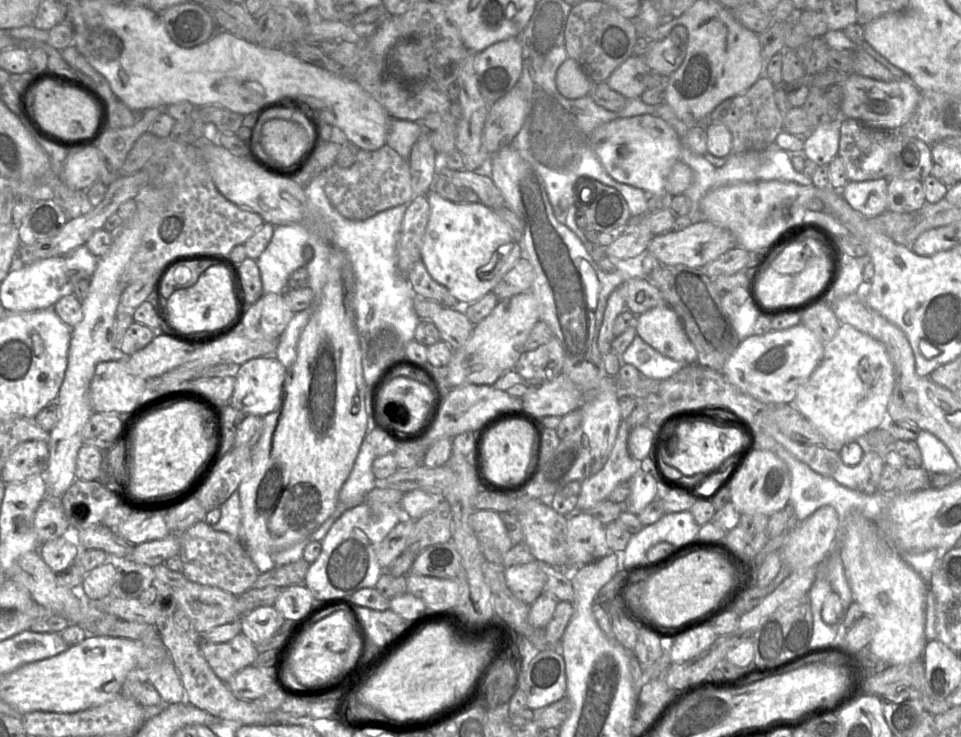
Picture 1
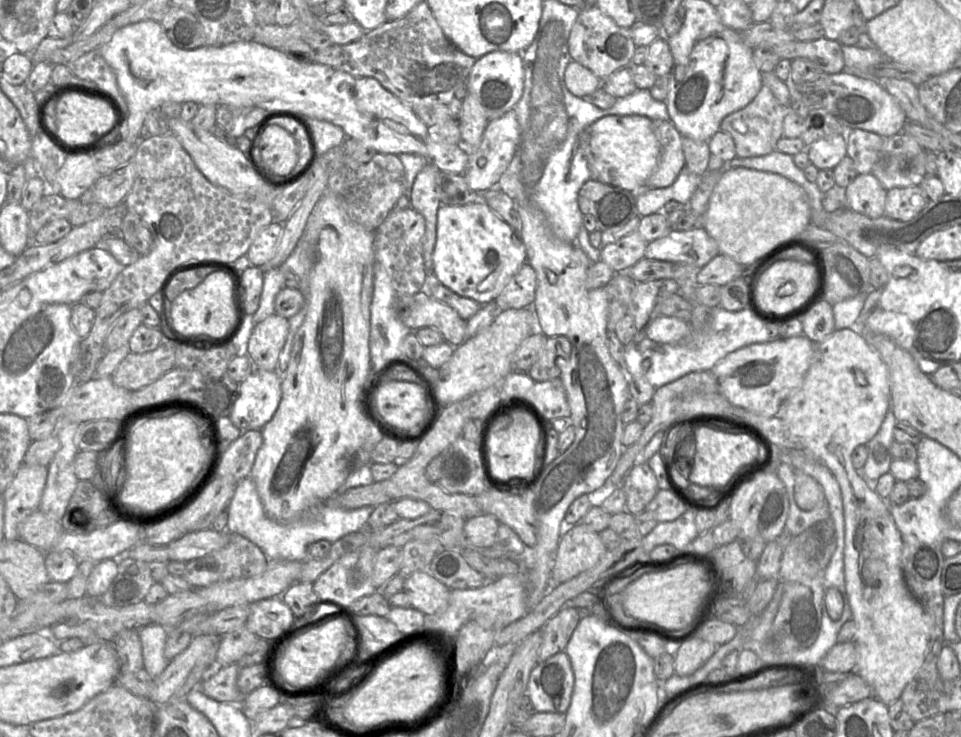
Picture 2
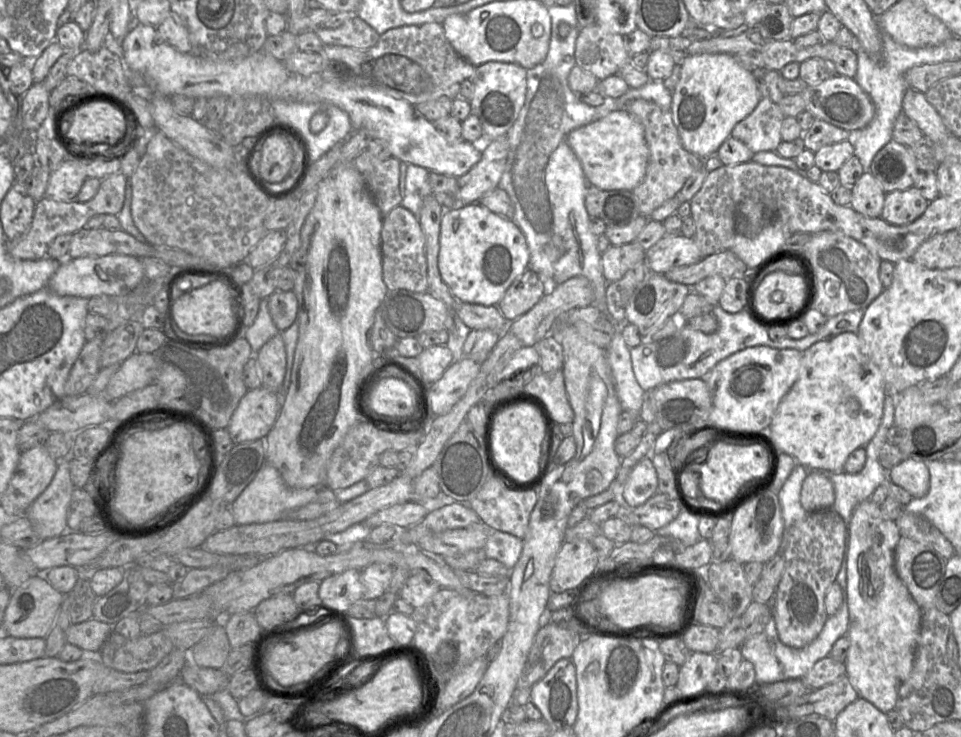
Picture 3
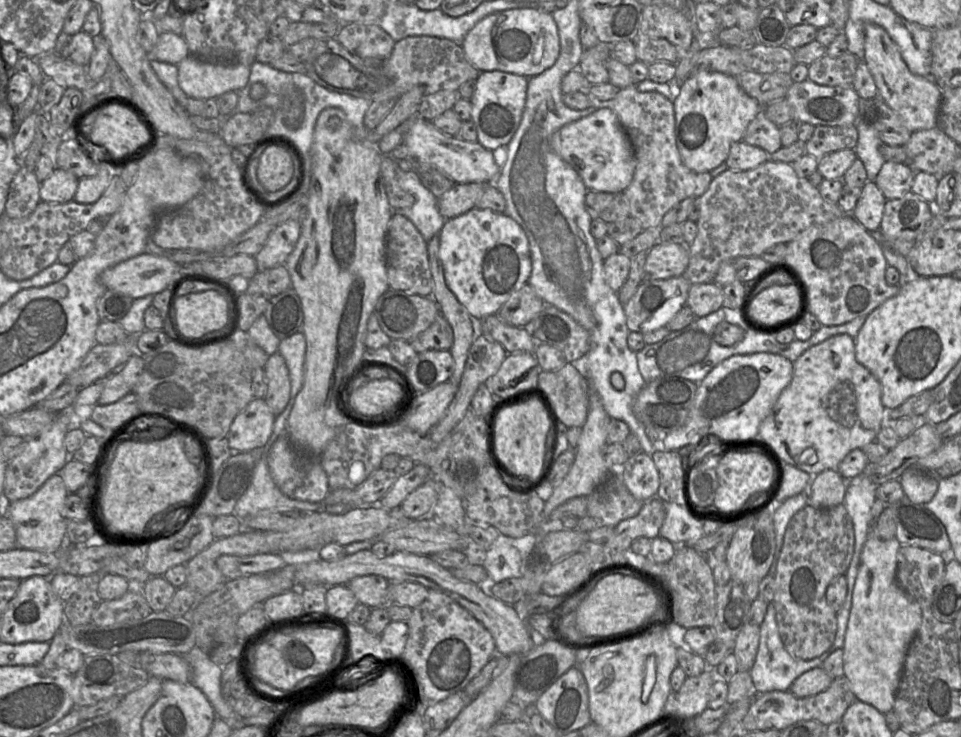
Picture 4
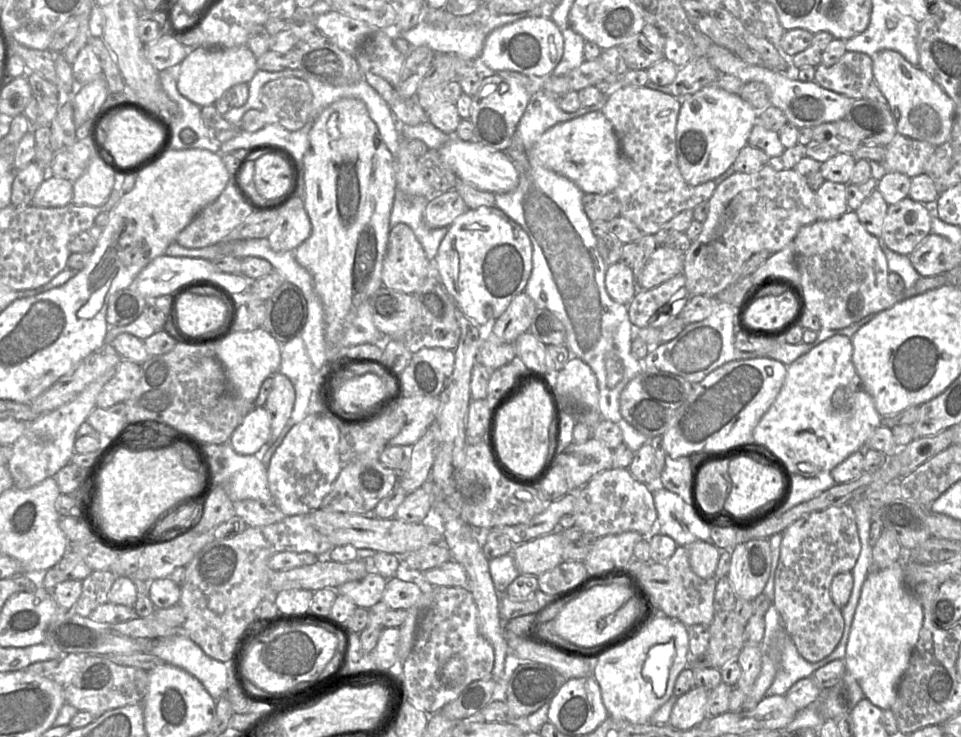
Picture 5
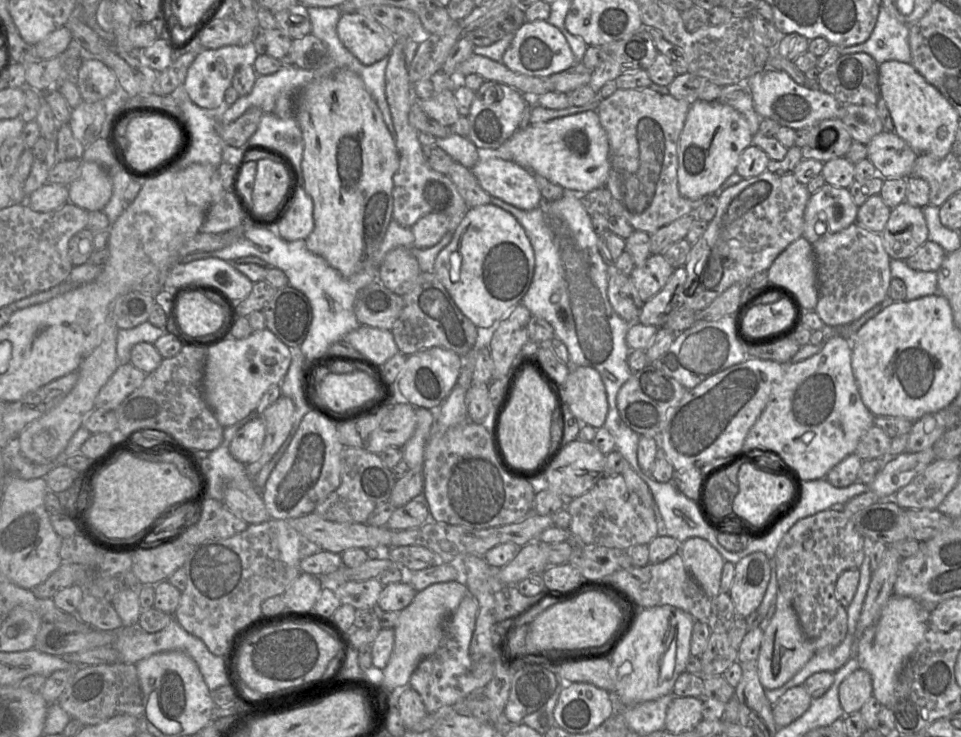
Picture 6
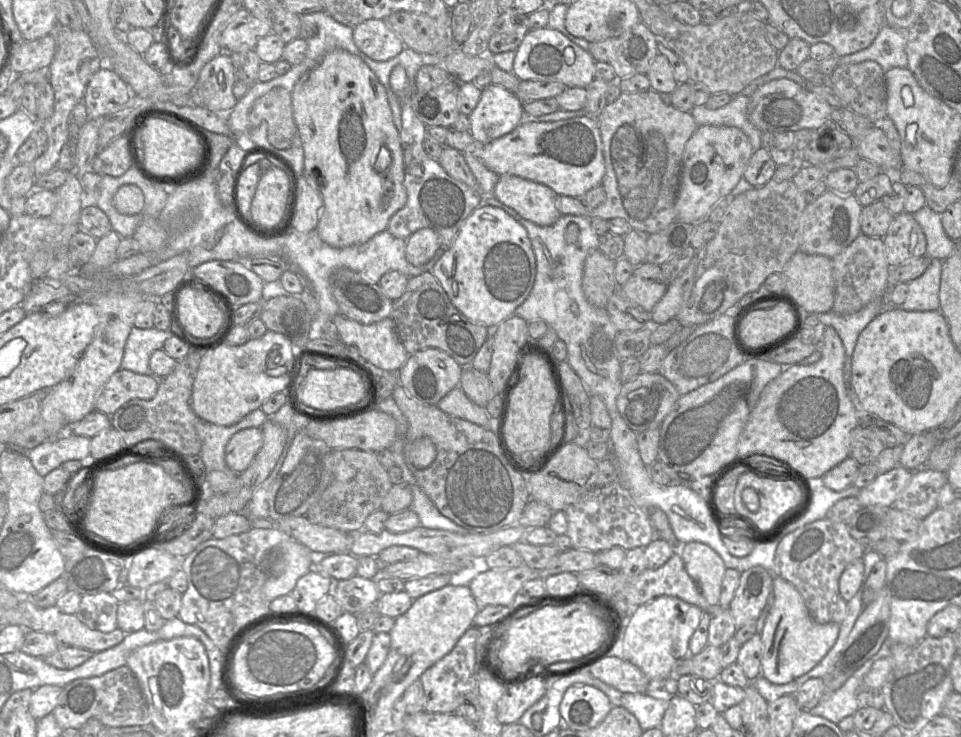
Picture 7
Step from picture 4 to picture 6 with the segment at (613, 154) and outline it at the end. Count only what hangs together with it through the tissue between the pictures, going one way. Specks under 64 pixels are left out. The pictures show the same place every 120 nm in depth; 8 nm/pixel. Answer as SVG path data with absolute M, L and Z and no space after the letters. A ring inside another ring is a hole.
M596 111L559 117L517 130L499 149L497 157L511 160L564 190L587 193L605 187L609 175L609 143Z

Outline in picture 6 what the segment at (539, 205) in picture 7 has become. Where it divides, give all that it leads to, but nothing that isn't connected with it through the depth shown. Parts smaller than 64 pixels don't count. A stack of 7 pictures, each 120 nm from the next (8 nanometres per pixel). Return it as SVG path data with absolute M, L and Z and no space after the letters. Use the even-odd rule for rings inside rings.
M497 150L482 151L483 156L470 170L489 195L521 210L540 205L543 198L531 171L497 157Z

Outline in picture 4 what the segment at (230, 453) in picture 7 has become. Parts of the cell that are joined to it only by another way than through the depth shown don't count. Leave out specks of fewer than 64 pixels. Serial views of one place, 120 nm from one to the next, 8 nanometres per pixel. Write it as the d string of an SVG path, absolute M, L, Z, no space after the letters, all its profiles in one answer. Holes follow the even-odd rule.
M254 398L231 424L227 440L232 452L263 450L264 455L275 418L264 398Z

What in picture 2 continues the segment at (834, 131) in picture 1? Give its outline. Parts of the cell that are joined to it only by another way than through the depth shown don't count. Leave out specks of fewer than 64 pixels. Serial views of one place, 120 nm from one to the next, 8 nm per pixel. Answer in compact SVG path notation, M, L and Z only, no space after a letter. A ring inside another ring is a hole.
M842 135L819 139L806 147L810 162L819 170L832 169L847 156L847 142Z

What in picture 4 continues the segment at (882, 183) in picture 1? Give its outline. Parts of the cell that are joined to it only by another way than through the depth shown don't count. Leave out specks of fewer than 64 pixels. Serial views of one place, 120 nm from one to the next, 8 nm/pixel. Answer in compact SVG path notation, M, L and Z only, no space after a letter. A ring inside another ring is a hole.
M867 181L852 216L870 233L880 230L886 198L874 181Z

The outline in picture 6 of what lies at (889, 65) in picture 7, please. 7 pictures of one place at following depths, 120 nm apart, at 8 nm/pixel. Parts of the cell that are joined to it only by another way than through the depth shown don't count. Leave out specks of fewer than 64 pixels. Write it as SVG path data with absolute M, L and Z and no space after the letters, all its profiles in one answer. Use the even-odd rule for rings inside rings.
M881 5L876 25L863 43L840 47L840 54L867 53L878 65L889 60L911 63L910 28L893 17Z

